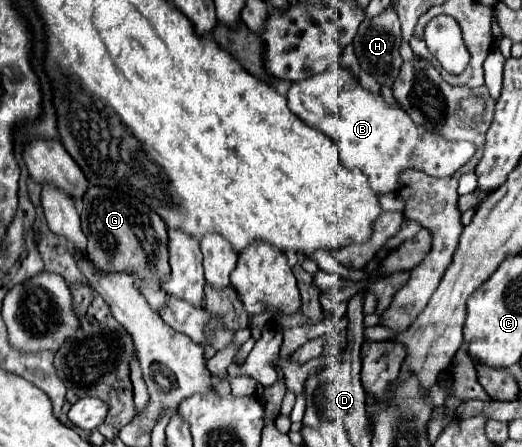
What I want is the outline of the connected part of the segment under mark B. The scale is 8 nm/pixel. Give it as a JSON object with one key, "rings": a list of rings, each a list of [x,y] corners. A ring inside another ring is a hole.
{"rings":[[[331,65],[317,75],[291,83],[287,101],[289,109],[301,121],[323,131],[337,143],[341,157],[345,157],[345,169],[361,169],[377,193],[395,191],[397,175],[407,167],[417,167],[433,177],[445,177],[455,173],[475,153],[475,147],[467,141],[453,143],[415,125],[403,109],[395,109],[381,95],[363,89],[341,65]]]}

